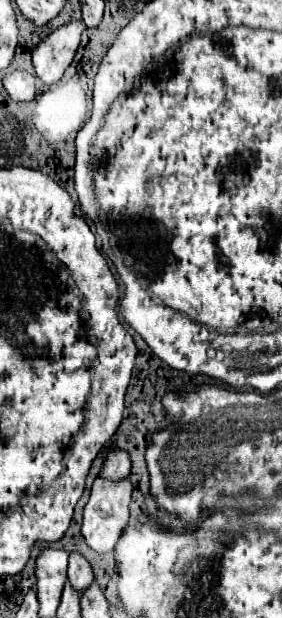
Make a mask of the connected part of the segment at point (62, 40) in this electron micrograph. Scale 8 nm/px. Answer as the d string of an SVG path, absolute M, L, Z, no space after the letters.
M72 20L56 28L40 44L36 44L36 48L32 50L32 64L36 76L44 84L54 84L62 78L66 66L74 58L84 28L86 26L80 20Z

